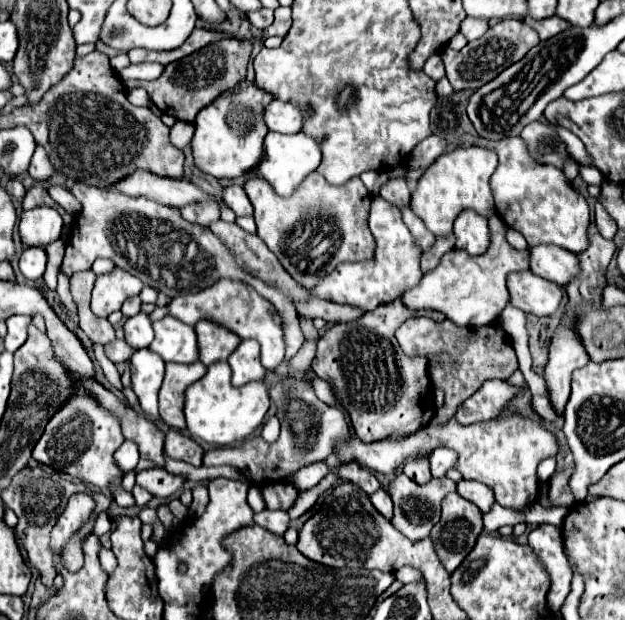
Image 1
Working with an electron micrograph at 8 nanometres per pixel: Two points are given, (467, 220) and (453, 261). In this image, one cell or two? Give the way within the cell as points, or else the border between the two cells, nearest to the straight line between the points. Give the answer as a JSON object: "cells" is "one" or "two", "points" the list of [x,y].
{"cells":"two","points":[[455,248],[465,250],[472,256],[486,253],[491,246],[493,238],[489,219]]}

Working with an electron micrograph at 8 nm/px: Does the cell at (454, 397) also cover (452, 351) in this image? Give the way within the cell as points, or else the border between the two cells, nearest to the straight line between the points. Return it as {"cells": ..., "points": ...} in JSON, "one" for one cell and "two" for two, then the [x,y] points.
{"cells":"one","points":[[456,398]]}

